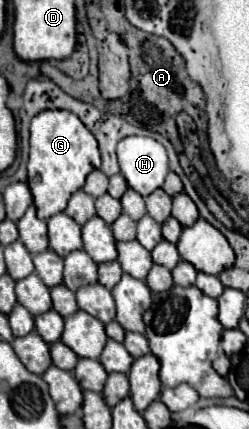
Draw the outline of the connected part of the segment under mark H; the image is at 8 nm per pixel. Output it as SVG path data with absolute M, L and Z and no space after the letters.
M126 136L118 144L118 164L128 186L140 196L152 194L168 174L166 148L154 138Z

